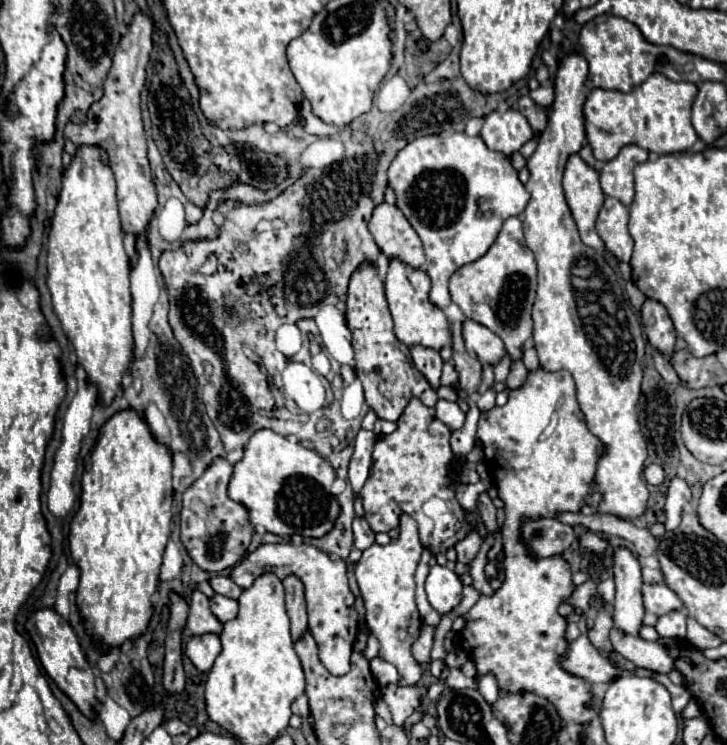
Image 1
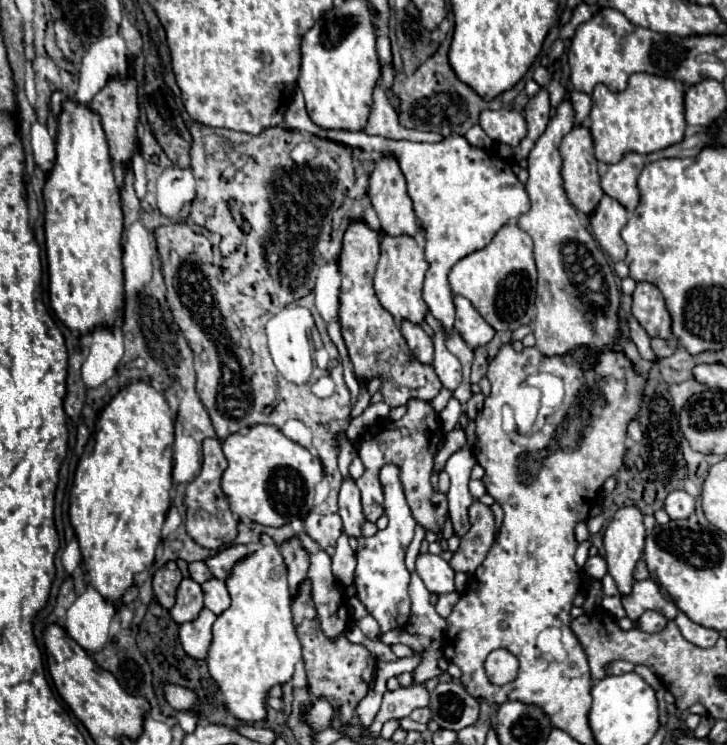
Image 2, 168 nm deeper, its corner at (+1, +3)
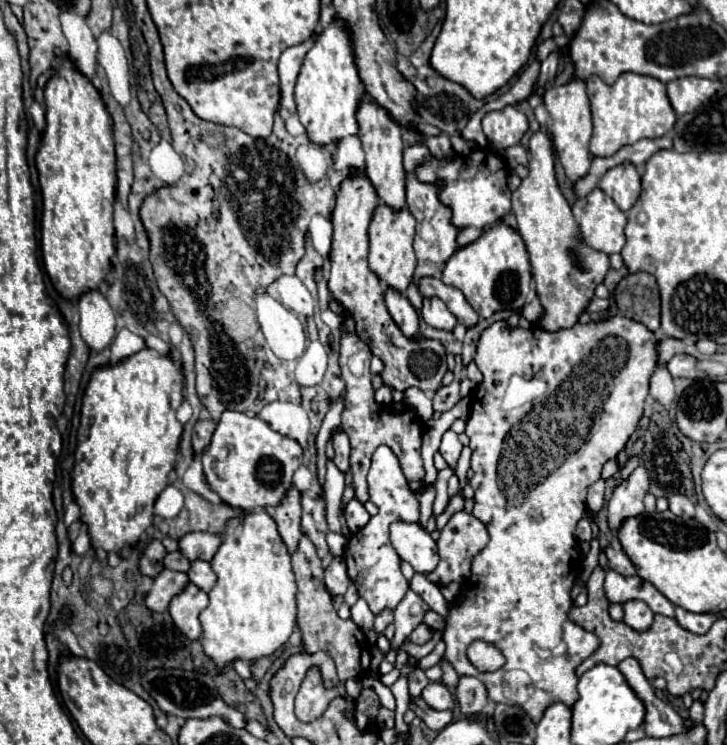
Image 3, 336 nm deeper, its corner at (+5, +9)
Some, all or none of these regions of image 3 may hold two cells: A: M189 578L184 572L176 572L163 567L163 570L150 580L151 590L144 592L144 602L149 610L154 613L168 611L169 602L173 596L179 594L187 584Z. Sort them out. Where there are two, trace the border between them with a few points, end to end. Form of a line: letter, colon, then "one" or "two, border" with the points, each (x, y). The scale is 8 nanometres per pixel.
A: one

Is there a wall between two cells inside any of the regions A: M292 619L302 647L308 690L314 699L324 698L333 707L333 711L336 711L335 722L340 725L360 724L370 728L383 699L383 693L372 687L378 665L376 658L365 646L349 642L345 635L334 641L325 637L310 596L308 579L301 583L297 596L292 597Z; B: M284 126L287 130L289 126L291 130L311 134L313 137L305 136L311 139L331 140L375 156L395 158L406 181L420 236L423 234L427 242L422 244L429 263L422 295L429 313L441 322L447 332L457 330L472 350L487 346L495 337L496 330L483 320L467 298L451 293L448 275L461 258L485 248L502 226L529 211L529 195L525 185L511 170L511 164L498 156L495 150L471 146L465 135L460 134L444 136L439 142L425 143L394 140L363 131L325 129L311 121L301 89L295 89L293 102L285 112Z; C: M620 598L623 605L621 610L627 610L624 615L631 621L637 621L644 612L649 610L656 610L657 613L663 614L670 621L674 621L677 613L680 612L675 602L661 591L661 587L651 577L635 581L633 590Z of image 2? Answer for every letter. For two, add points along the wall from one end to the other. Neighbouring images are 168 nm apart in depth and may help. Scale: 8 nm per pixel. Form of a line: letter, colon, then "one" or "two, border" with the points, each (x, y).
A: two, border (371, 686), (356, 706), (357, 723)
B: two, border (454, 296), (455, 312), (454, 328)
C: one

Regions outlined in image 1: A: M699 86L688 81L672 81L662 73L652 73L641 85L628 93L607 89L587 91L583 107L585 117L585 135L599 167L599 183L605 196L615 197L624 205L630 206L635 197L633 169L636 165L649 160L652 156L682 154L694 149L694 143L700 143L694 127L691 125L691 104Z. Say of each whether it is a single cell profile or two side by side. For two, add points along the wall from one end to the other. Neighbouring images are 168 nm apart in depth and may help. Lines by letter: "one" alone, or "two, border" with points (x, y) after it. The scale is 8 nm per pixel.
A: two, border (650, 155), (636, 144), (627, 144), (610, 160), (600, 163)

